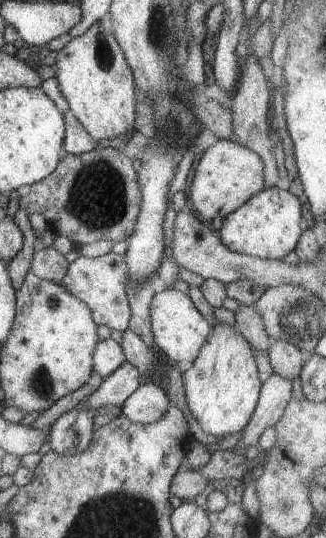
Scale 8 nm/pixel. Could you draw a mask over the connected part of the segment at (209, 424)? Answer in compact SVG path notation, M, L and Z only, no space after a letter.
M214 322L213 332L206 344L201 346L196 360L192 363L192 367L183 373L183 387L185 388L184 392L190 414L196 418L196 422L198 422L200 428L206 434L212 434L212 436L216 436L218 439L244 430L256 408L262 384L259 379L256 360L252 356L254 350L252 350L249 342L240 332L233 332L229 326Z

